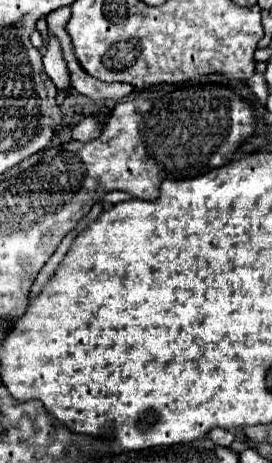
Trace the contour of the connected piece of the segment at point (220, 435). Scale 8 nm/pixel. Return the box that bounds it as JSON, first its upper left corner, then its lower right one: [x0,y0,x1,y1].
[208,429,234,447]

